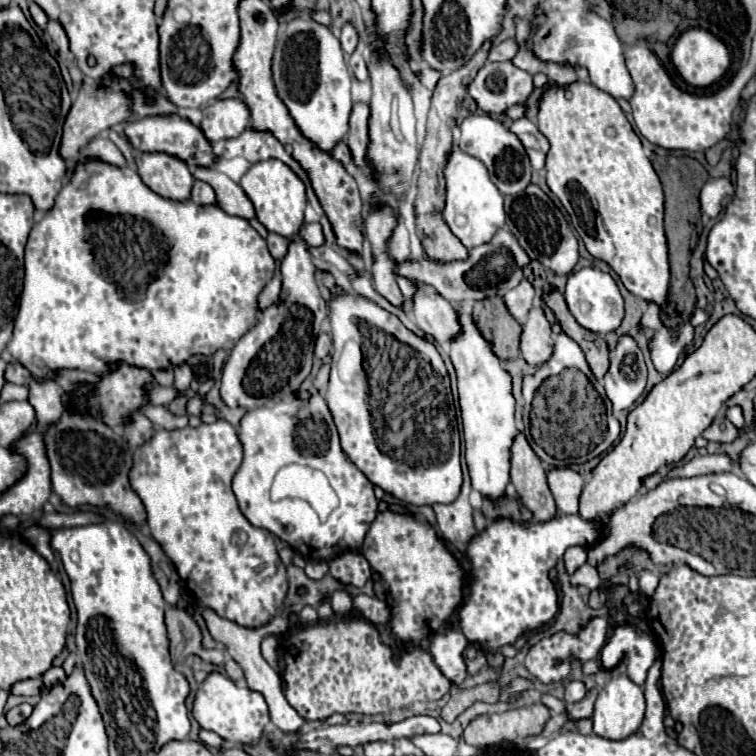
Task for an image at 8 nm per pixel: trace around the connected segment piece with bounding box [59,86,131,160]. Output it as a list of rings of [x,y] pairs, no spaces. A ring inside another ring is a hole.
[[[81,86],[81,92],[73,100],[71,110],[69,110],[69,114],[65,118],[65,124],[63,124],[63,136],[61,136],[59,156],[63,160],[77,160],[81,148],[85,148],[103,130],[107,130],[107,128],[115,126],[117,122],[125,120],[129,114],[131,114],[131,110],[129,110],[129,98],[121,90],[115,92],[109,86],[107,88]]]

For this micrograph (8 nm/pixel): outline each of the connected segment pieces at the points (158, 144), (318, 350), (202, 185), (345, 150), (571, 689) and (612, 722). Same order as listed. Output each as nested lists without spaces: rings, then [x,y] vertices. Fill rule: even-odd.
[[[149,116],[143,120],[135,120],[125,128],[125,134],[129,136],[131,144],[141,152],[165,152],[171,154],[189,166],[203,166],[211,168],[219,158],[211,150],[211,142],[205,138],[199,126],[193,126],[189,120],[173,116]]]
[[[323,332],[323,334],[319,334],[317,344],[315,344],[315,356],[325,358],[329,354],[329,350],[331,350],[331,334]]]
[[[195,180],[193,192],[191,192],[191,200],[195,204],[213,204],[215,202],[215,192],[213,192],[213,188],[207,182]]]
[[[339,142],[339,144],[333,148],[331,156],[333,156],[337,162],[341,162],[343,166],[347,166],[347,164],[353,160],[353,158],[351,158],[351,152],[349,152],[349,146],[347,146],[345,142]]]
[[[567,682],[567,686],[565,686],[565,702],[567,704],[579,702],[585,694],[587,694],[587,690],[585,690],[583,682]]]
[[[627,676],[613,678],[597,696],[593,732],[607,740],[623,740],[641,726],[643,714],[643,688]]]

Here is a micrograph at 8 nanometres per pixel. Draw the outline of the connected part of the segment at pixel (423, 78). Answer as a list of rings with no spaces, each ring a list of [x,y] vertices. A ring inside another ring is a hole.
[[[425,66],[425,68],[421,68],[421,70],[417,72],[417,80],[419,80],[423,86],[427,86],[429,90],[433,90],[433,88],[435,88],[435,82],[439,80],[439,72],[435,72],[435,70],[431,70],[429,66]]]

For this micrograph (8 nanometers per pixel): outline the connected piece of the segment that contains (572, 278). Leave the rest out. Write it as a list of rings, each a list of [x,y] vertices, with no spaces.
[[[581,268],[579,272],[569,274],[563,296],[575,320],[595,334],[607,334],[615,330],[623,320],[623,296],[607,272],[601,272],[597,268]]]

